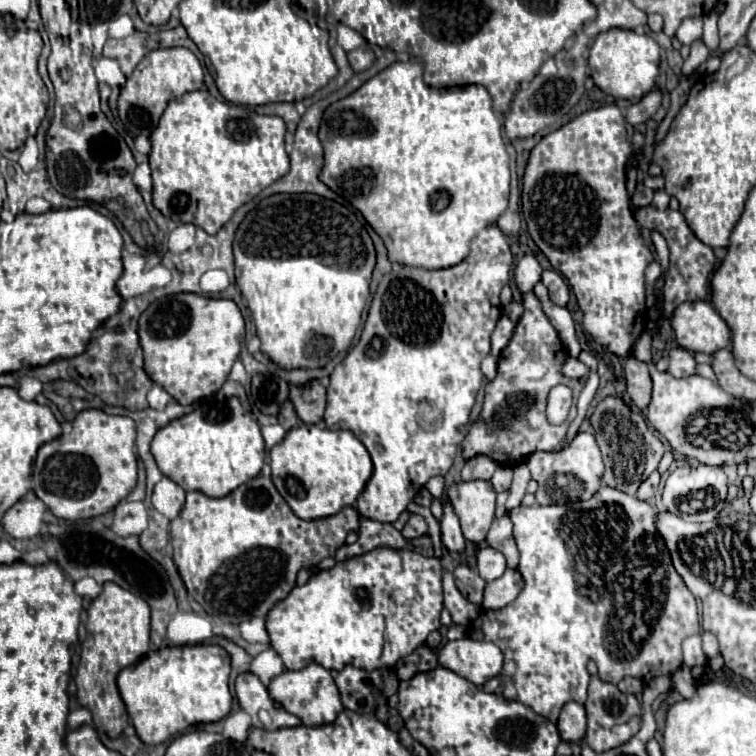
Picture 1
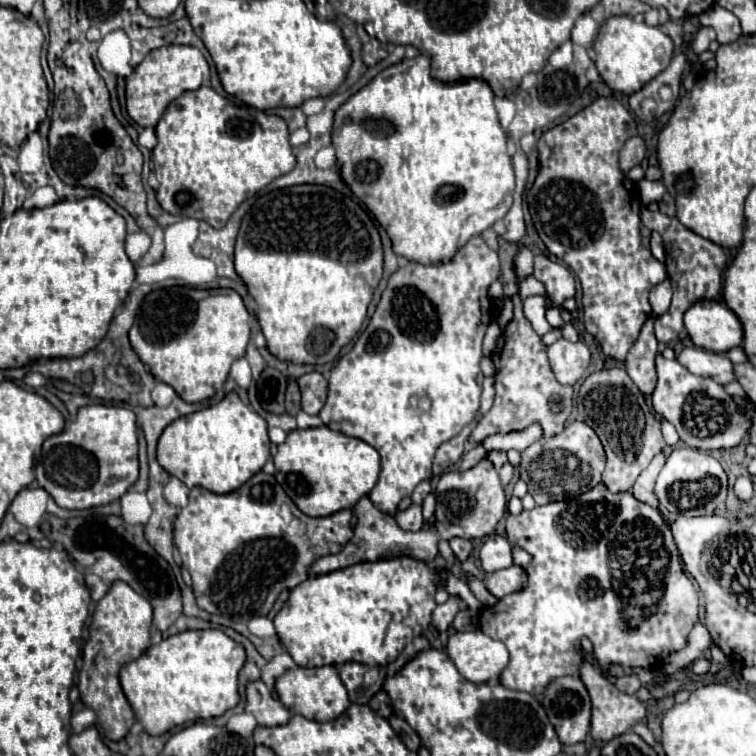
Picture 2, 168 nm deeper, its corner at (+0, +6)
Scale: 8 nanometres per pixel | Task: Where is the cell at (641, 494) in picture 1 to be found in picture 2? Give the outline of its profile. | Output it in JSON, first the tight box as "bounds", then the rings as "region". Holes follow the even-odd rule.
{"bounds":[633,454,665,508],"region":[[[659,454],[653,458],[653,462],[641,472],[641,476],[637,478],[635,486],[633,486],[633,496],[645,504],[651,504],[653,508],[657,508],[657,496],[655,496],[655,480],[657,480],[657,474],[661,472],[665,464],[665,456]]]}

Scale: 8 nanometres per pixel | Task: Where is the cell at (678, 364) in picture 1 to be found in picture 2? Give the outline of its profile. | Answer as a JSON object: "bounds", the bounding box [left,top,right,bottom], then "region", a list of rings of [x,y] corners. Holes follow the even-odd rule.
{"bounds":[677,346,735,384],"region":[[[691,346],[681,350],[681,354],[677,356],[677,362],[681,362],[681,366],[685,366],[691,374],[709,376],[719,384],[735,380],[733,364],[723,354],[715,354],[715,352]]]}

